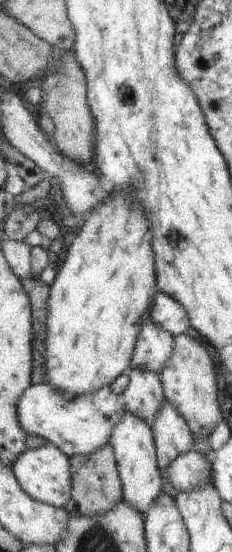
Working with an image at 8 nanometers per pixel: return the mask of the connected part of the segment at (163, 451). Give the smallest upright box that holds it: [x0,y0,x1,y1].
[150,399,195,474]

